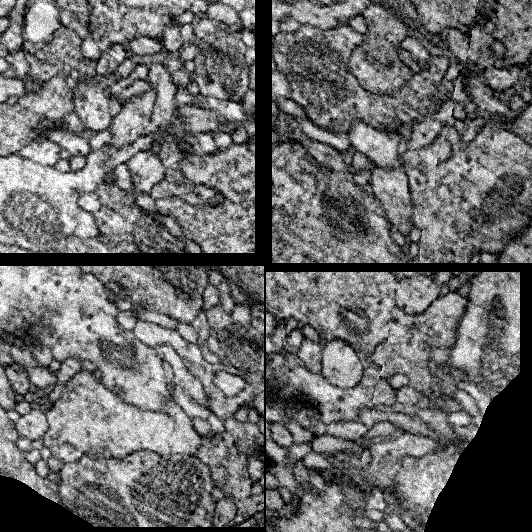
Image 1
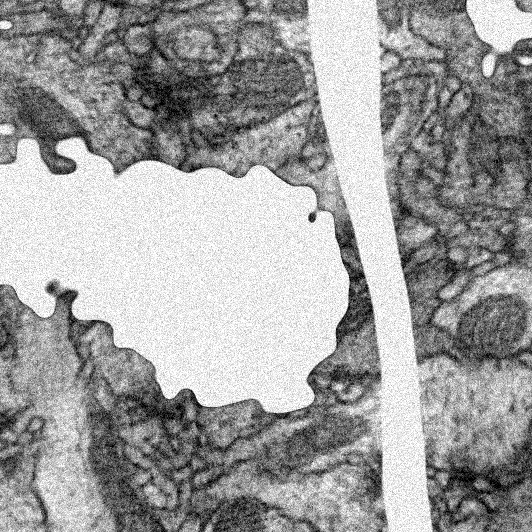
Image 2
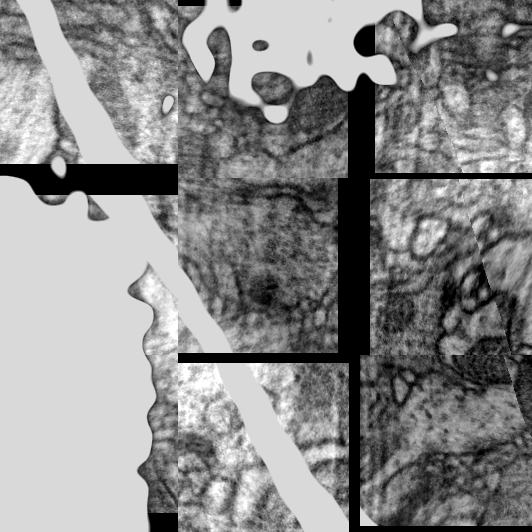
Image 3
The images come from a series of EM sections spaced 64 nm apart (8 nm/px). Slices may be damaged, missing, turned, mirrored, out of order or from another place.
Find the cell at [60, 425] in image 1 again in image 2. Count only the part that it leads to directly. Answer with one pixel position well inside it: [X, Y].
[338, 504]

